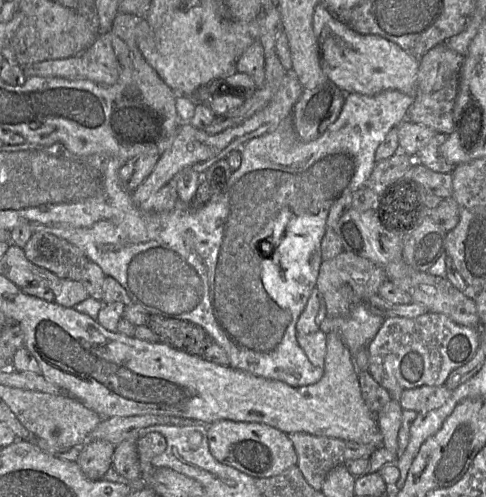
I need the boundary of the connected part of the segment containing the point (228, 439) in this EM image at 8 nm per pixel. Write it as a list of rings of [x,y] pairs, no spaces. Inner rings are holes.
[[[220,420],[207,427],[211,454],[221,463],[254,478],[279,475],[297,465],[298,457],[286,433],[263,423]]]

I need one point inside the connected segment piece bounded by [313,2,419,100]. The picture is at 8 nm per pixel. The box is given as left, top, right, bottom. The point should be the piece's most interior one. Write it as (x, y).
(367, 64)

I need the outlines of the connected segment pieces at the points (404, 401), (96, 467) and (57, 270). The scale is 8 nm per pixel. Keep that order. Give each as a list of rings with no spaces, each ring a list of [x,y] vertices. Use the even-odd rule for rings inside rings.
[[[445,385],[420,386],[404,390],[399,404],[403,410],[414,410],[417,413],[428,412],[443,406],[452,395]]]
[[[106,440],[86,441],[76,463],[90,480],[100,480],[112,467],[115,445]]]
[[[36,232],[23,247],[27,259],[60,278],[81,281],[89,259],[77,246],[46,232]]]

